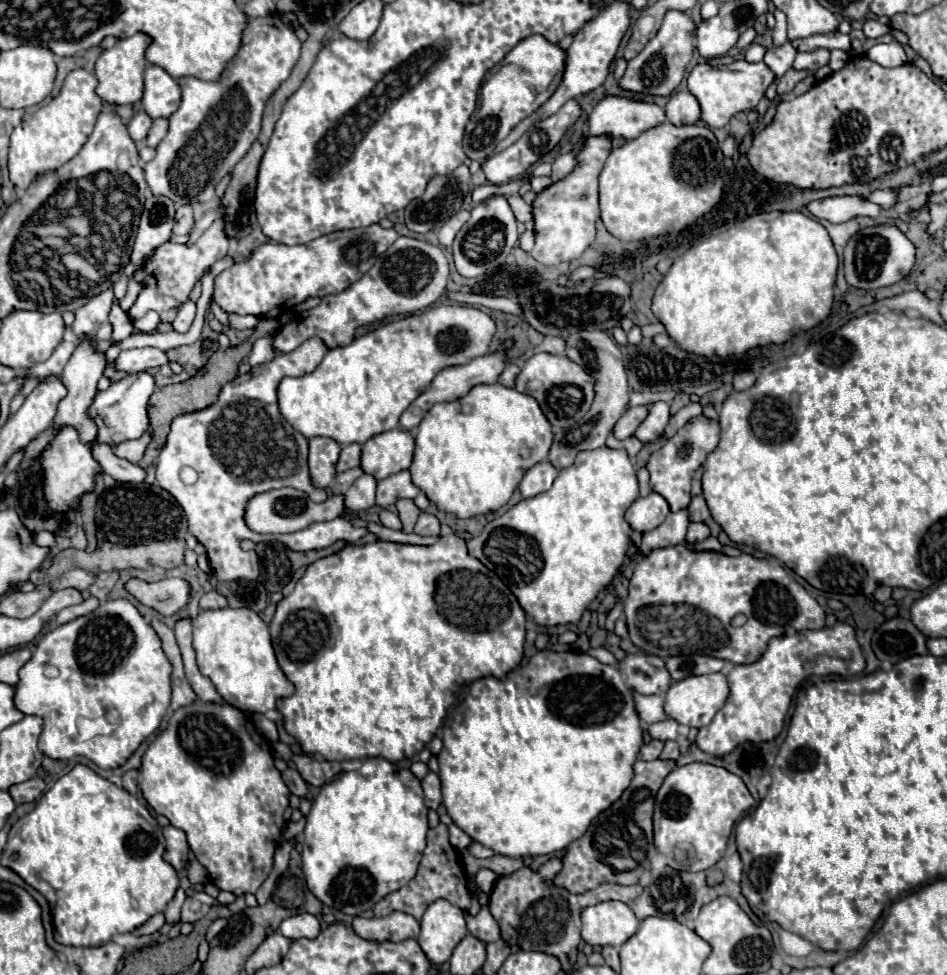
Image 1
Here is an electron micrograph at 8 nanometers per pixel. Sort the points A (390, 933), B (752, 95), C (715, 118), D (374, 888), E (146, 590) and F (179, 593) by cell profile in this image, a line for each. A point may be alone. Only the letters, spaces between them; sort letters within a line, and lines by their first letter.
A
B C
D
E F

